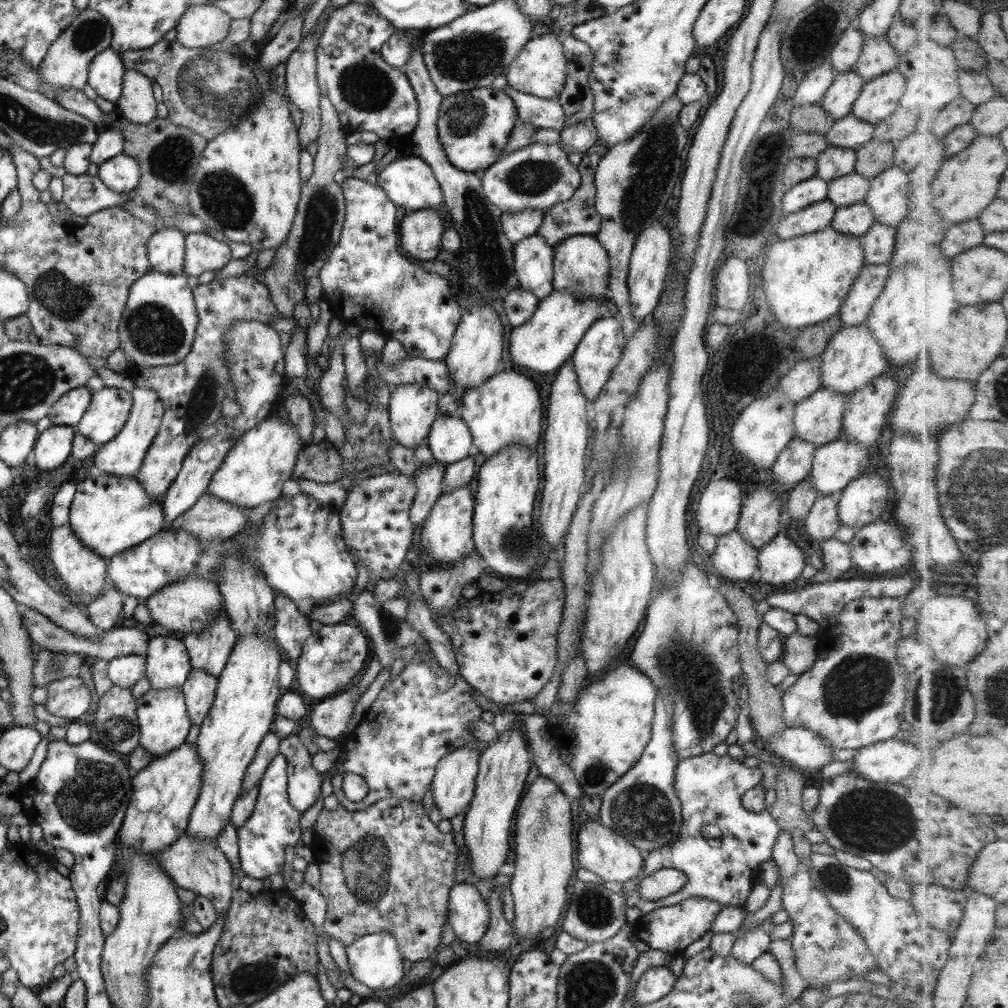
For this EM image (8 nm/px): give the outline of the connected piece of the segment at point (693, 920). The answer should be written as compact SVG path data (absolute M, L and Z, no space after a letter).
M687 898L679 904L657 908L641 916L633 925L635 940L645 943L650 950L680 955L692 942L710 930L711 923L722 910L719 904L705 898Z

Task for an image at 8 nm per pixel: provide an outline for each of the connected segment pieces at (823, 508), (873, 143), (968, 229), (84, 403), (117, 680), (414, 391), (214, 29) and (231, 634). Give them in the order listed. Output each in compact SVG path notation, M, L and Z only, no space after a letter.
M837 495L817 496L803 521L807 536L811 536L815 541L833 538L841 524L837 516Z
M873 140L863 142L854 150L856 161L854 172L863 178L872 179L879 172L887 170L893 165L893 151L895 143L887 140Z
M977 218L961 222L961 224L950 224L946 228L946 234L938 250L943 252L947 260L952 260L971 248L983 245L985 237L986 232Z
M87 387L71 389L49 408L47 418L54 426L75 428L90 404L91 394Z
M144 655L118 656L107 661L107 679L112 686L130 688L144 676Z
M419 384L391 388L387 412L393 440L406 449L425 443L423 439L439 412L439 398L432 389Z
M211 4L193 5L183 11L176 30L176 42L184 48L204 48L227 40L231 17Z
M221 602L219 613L209 625L205 625L197 633L185 635L181 641L189 655L191 669L201 669L218 677L236 641L235 631L231 629L231 621L225 613L223 603Z

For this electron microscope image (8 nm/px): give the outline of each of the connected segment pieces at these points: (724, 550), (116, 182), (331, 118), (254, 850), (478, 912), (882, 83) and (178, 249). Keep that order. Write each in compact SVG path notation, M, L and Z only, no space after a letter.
M736 531L716 538L710 559L716 569L714 576L727 582L747 582L758 568L758 550L746 544Z
M122 152L101 162L97 170L99 180L112 192L127 194L138 186L140 177L138 162Z
M320 95L319 104L321 124L319 134L317 134L317 151L313 157L313 172L311 176L300 186L300 197L297 203L296 213L291 223L291 229L283 243L275 249L270 265L262 271L263 285L269 293L271 304L275 307L277 317L289 318L293 316L293 306L306 300L305 285L313 276L317 276L321 266L327 262L327 257L331 254L331 249L339 241L342 231L343 215L345 212L345 202L341 188L334 182L333 174L341 169L341 158L346 156L345 133L342 131L342 124L339 122L337 113L327 97Z
M278 752L261 777L253 812L236 830L240 869L252 879L263 880L282 873L285 846L295 846L299 840L301 813L289 804L286 782L285 757Z
M454 884L449 889L447 921L456 939L474 945L487 931L490 920L486 902L470 884Z
M897 68L875 76L863 84L857 99L853 101L850 113L877 127L881 120L885 120L896 109L905 88L904 76L899 74Z
M165 227L148 238L145 250L153 271L168 275L183 273L184 235L175 228Z

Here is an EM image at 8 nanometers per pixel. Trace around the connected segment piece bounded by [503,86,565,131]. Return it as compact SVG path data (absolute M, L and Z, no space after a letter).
M505 86L503 93L507 93L513 99L517 118L535 125L538 129L560 131L565 127L565 113L557 99L539 98L509 86Z

